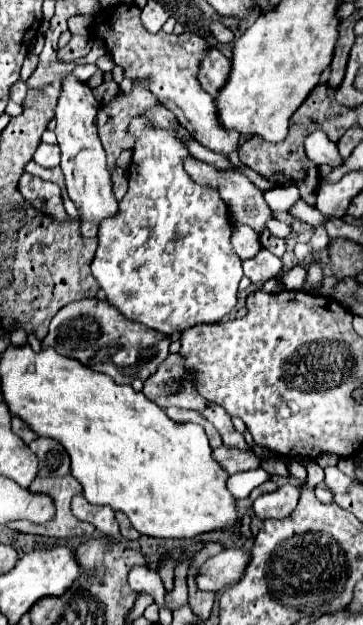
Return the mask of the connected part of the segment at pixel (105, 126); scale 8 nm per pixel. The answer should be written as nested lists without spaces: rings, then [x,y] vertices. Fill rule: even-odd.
[[[133,86],[133,92],[129,96],[113,98],[113,100],[105,102],[99,108],[97,128],[99,128],[99,136],[101,136],[101,142],[103,142],[103,148],[107,152],[107,166],[109,166],[109,170],[115,168],[115,160],[121,154],[121,150],[131,148],[131,134],[127,134],[127,126],[129,126],[131,118],[137,118],[139,114],[147,114],[147,118],[151,118],[151,126],[159,126],[163,130],[175,130],[179,126],[177,118],[165,106],[161,106],[157,102],[157,98],[153,98],[149,94],[149,90],[145,90],[143,86]]]

